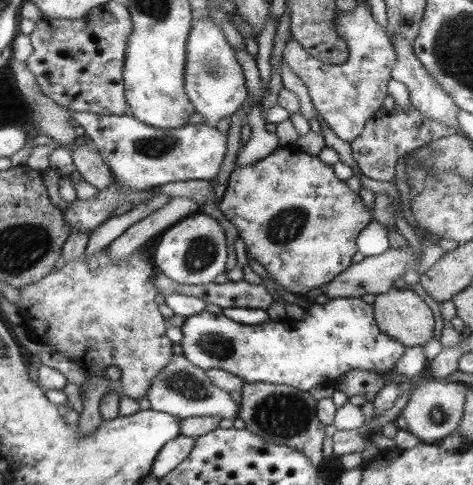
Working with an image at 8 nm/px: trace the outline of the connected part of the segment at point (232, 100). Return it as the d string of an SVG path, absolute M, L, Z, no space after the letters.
M204 16L192 26L187 41L187 67L184 71L187 84L184 86L187 98L196 114L200 114L202 123L216 125L218 120L231 117L241 109L247 99L246 80L239 60L235 58L235 51L226 43L220 28Z

